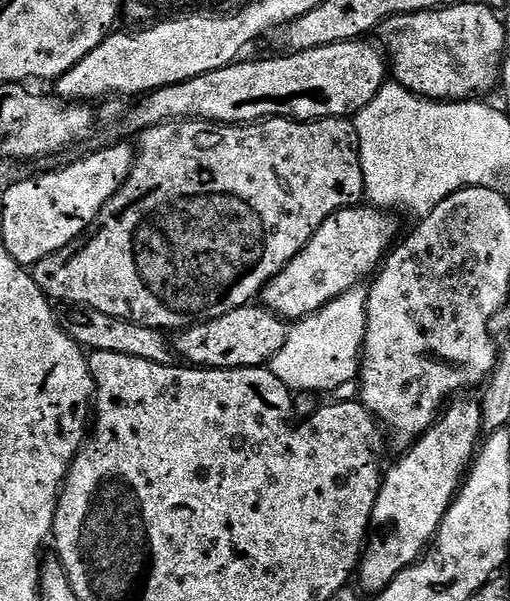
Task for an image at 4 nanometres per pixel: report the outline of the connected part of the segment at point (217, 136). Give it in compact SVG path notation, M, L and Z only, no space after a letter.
M267 118L265 122L253 124L223 124L201 120L165 122L137 135L134 167L130 169L130 175L124 180L122 187L98 213L93 224L64 248L35 262L32 273L36 284L55 303L96 308L96 312L104 312L113 318L151 326L163 332L177 332L187 326L195 326L197 322L216 320L236 308L251 305L261 295L267 282L276 277L300 253L308 240L312 240L316 228L320 228L320 224L324 224L328 216L338 210L345 210L348 206L357 206L363 201L365 188L358 134L354 131L350 118L320 118L316 122Z

